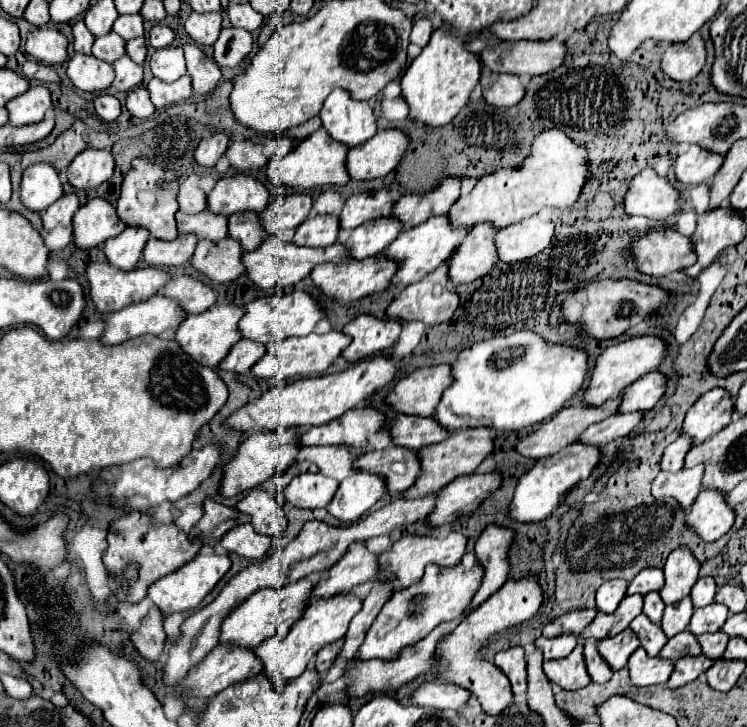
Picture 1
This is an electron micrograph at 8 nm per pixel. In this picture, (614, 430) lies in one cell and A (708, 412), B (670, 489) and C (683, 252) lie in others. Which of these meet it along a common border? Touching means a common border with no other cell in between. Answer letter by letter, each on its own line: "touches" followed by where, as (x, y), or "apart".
A: apart
B: apart
C: apart

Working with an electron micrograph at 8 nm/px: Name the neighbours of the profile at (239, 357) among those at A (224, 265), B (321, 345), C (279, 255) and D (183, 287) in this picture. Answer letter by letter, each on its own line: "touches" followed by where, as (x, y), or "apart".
A: apart
B: touches (258, 359)
C: apart
D: apart

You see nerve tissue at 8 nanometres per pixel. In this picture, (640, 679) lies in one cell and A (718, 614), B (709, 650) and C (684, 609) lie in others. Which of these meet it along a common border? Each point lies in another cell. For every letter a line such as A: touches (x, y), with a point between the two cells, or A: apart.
A: apart
B: apart
C: apart

